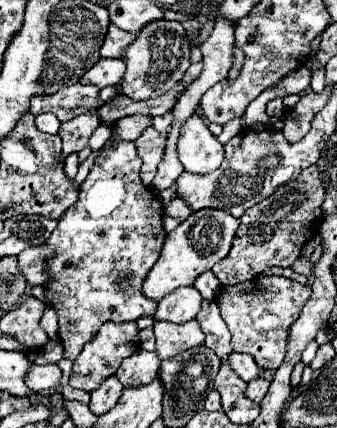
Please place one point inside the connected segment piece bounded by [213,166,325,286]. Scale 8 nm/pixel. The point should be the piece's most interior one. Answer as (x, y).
(272, 234)

